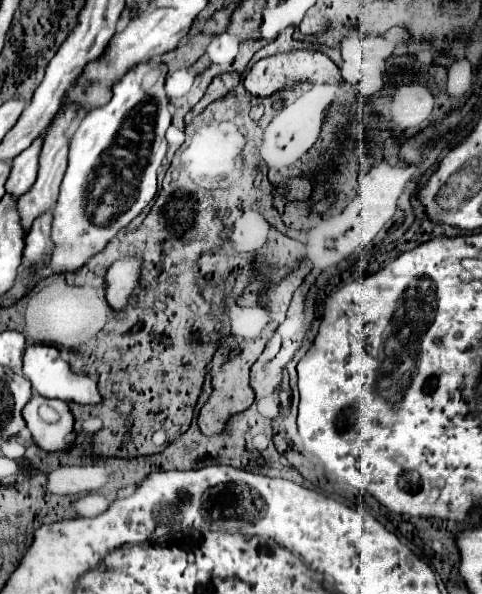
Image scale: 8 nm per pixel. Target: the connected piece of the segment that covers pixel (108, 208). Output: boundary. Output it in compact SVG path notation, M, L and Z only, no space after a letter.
M139 62L131 70L127 70L117 82L111 86L111 100L105 106L89 108L69 146L69 166L65 178L61 182L61 194L57 206L53 208L53 242L57 250L53 254L49 272L75 272L81 268L93 254L97 254L119 228L127 226L155 196L157 192L157 178L155 172L165 158L167 142L165 130L171 126L171 112L169 100L163 90L167 66L163 62Z

